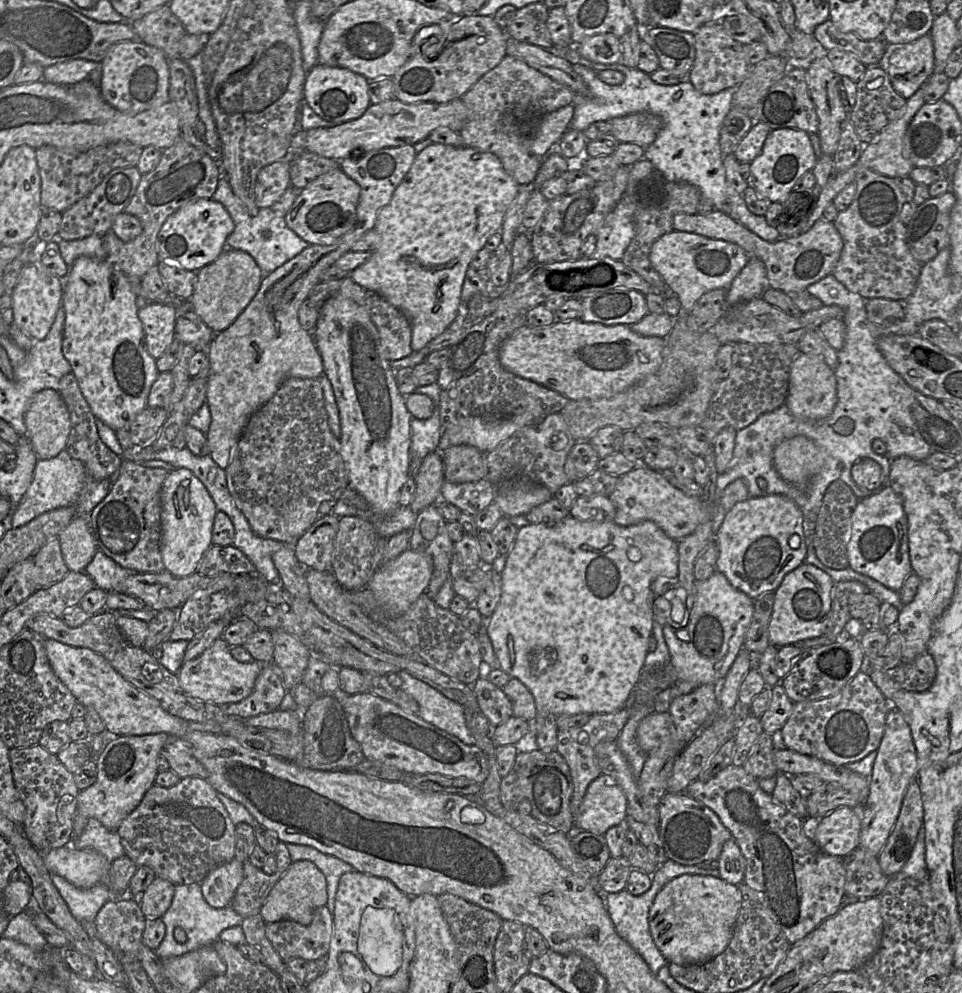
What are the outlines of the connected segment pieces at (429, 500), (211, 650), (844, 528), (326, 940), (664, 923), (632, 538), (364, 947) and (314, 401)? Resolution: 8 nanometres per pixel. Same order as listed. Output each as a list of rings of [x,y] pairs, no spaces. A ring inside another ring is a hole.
[[[440,451],[427,454],[415,477],[416,491],[409,505],[418,514],[425,507],[435,504],[441,498],[444,479],[444,464]]]
[[[220,637],[201,655],[183,662],[176,674],[182,689],[191,697],[216,705],[236,703],[247,698],[253,692],[262,664],[257,661],[239,662],[233,658],[230,649],[226,641]]]
[[[835,480],[826,490],[819,509],[811,544],[819,560],[829,568],[843,570],[849,567],[847,543],[851,534],[851,516],[859,501],[853,490],[843,481]]]
[[[319,907],[307,926],[292,920],[266,923],[266,936],[285,961],[302,958],[317,961],[327,957],[333,932],[333,915],[328,907]]]
[[[685,874],[668,882],[656,895],[649,912],[653,940],[662,955],[677,965],[711,961],[729,945],[742,907],[738,885],[698,874]]]
[[[569,515],[552,527],[541,522],[529,523],[518,528],[516,539],[507,554],[505,566],[501,572],[502,586],[499,603],[491,617],[485,621],[486,633],[497,657],[498,667],[510,677],[519,679],[530,690],[535,699],[538,717],[581,712],[593,715],[612,713],[625,708],[626,702],[640,678],[648,654],[649,637],[653,635],[653,602],[656,598],[653,584],[665,583],[660,582],[660,579],[676,577],[678,565],[678,541],[670,538],[656,523],[650,520],[630,526],[620,526],[614,521],[582,521]]]
[[[367,907],[362,915],[358,951],[378,976],[392,976],[402,965],[404,933],[391,908]]]
[[[285,379],[275,395],[250,416],[225,472],[228,491],[252,531],[261,538],[295,544],[319,518],[320,504],[326,500],[337,501],[349,487],[341,443],[329,427],[320,381]]]

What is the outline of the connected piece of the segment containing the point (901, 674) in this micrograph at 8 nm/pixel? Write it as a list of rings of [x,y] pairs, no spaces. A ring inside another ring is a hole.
[[[926,650],[909,663],[900,662],[888,673],[904,690],[924,692],[933,684],[937,668],[933,656]]]

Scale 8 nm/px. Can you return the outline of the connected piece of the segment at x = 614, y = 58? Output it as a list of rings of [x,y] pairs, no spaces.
[[[611,33],[597,34],[586,37],[580,44],[575,44],[580,55],[592,62],[614,64],[621,62],[622,48],[618,37]]]

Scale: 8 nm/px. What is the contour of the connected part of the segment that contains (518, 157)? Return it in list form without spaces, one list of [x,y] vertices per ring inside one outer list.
[[[506,55],[495,68],[484,74],[461,97],[468,109],[468,117],[459,135],[462,138],[463,145],[494,154],[501,161],[504,170],[518,185],[527,185],[533,183],[542,163],[542,158],[534,155],[530,146],[530,139],[538,119],[542,115],[570,105],[573,98],[573,92],[565,85],[530,67],[523,60]]]

